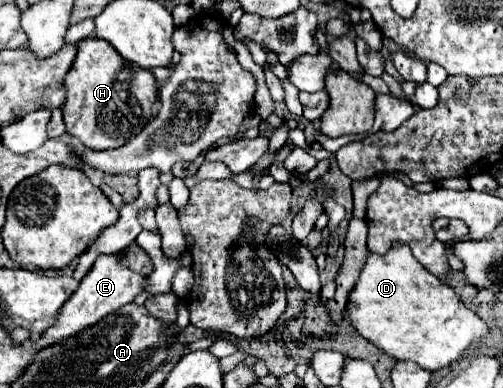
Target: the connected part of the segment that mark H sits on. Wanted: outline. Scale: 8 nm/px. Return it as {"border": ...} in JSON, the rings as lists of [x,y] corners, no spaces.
{"border":[[[85,38],[77,44],[75,62],[65,76],[63,86],[67,90],[63,104],[67,132],[79,138],[87,148],[97,150],[119,148],[141,132],[141,128],[149,122],[151,106],[157,100],[155,76],[145,68],[137,68],[121,60],[117,50],[101,38]]]}

